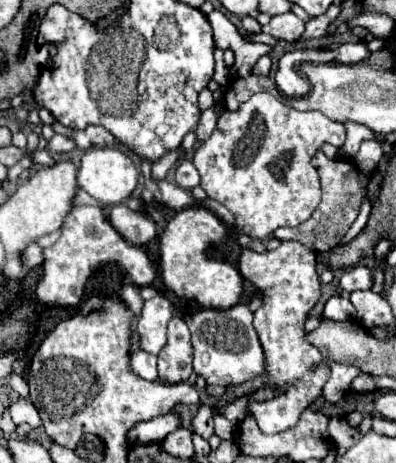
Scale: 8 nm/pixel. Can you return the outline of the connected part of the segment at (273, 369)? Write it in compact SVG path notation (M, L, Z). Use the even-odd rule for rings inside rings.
M290 240L264 254L244 250L238 268L238 274L244 280L260 282L258 290L262 290L264 298L264 304L254 312L254 330L258 332L264 350L264 376L268 376L264 388L282 388L282 394L270 400L250 400L246 412L256 418L258 428L264 434L284 432L288 428L294 428L304 408L308 408L318 396L322 396L322 388L328 382L330 374L328 362L320 354L320 350L304 340L304 322L308 318L308 312L320 298L316 256L304 244ZM262 282L268 282L268 286L264 286Z

